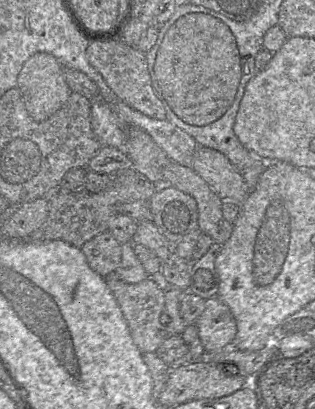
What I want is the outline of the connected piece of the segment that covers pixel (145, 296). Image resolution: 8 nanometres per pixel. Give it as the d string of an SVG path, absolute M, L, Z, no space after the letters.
M112 272L103 278L122 311L135 345L142 353L156 353L160 345L168 337L172 336L161 323L161 315L165 310L164 291L150 278L136 284L124 282L115 272Z

